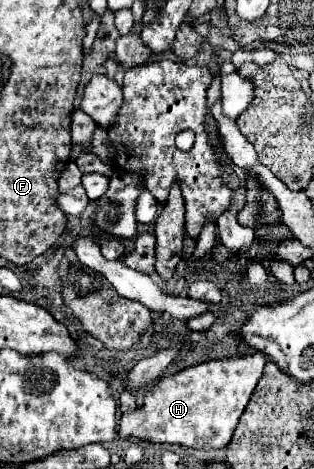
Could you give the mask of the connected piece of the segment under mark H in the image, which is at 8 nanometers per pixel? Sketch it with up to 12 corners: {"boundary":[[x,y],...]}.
{"boundary":[[261,351],[161,377],[121,437],[221,451]]}

